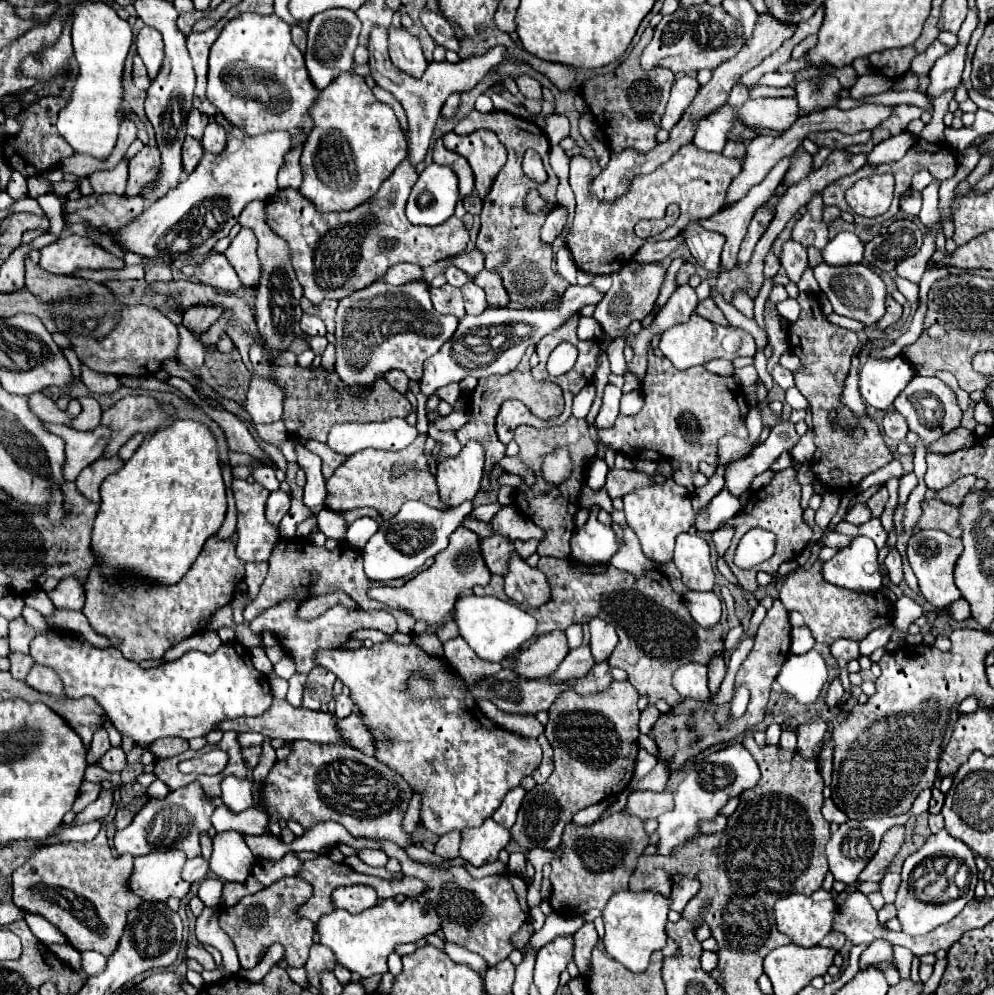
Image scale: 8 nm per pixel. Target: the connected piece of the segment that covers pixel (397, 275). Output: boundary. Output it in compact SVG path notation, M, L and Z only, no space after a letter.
M397 264L393 268L389 268L385 282L399 286L399 284L409 284L411 280L425 280L423 278L423 268L419 268L417 264Z

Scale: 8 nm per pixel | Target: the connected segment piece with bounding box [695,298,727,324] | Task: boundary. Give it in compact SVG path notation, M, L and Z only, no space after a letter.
M711 298L701 300L701 302L697 304L697 308L695 308L695 314L703 316L703 318L715 322L715 324L727 324L727 318L723 316L723 312L717 308L717 304L715 304Z

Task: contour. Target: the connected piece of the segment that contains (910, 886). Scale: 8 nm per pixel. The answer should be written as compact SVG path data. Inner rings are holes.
M939 830L937 834L929 834L925 844L905 858L901 878L903 882L897 892L895 908L903 932L911 936L927 934L933 928L947 924L965 908L967 902L975 898L977 866L973 850L967 844L951 838L945 830ZM917 866L923 866L919 874L915 874Z

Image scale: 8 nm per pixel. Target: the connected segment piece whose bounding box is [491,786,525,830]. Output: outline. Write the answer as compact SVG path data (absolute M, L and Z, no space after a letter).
M521 786L513 788L513 790L505 796L503 804L499 806L499 810L497 810L491 818L493 818L497 824L503 824L503 826L509 830L509 828L515 824L515 818L517 818L517 812L519 812L519 806L521 806L523 796L525 796L525 792L523 792Z

